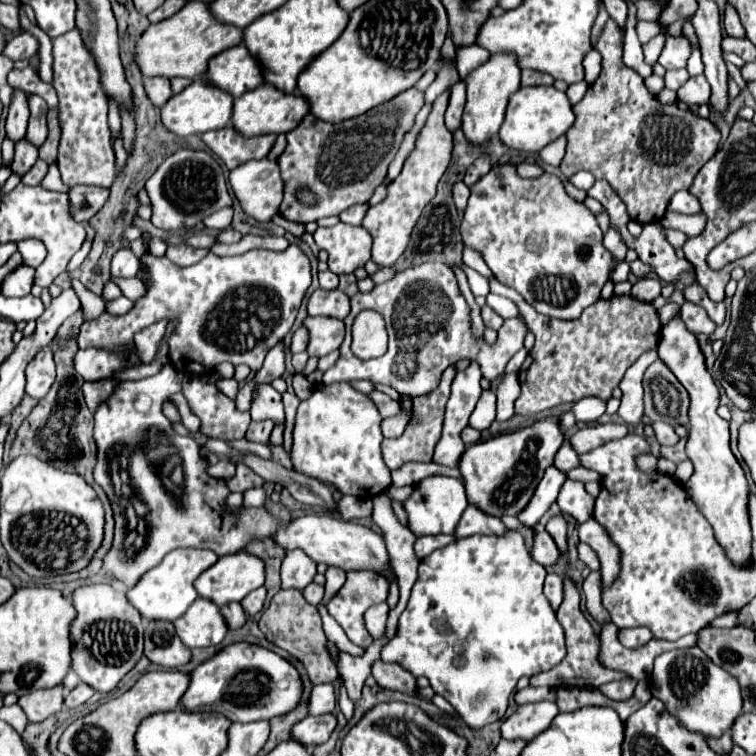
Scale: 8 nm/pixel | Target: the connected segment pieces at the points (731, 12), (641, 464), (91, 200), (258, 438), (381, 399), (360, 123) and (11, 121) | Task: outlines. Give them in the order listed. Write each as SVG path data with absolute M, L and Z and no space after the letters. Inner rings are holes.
M727 5L725 7L725 13L723 13L723 27L725 27L725 33L731 35L731 37L737 37L737 39L743 39L745 37L745 29L737 17L737 11Z
M651 454L639 455L636 457L635 461L641 471L649 472L656 470L657 458Z
M79 185L79 187L71 187L67 195L69 195L71 217L79 223L85 223L103 207L103 203L109 197L109 189Z
M263 421L263 423L251 423L247 433L245 433L245 439L247 441L255 441L255 443L267 443L269 441L269 435L271 435L271 429L273 429L273 423L271 421Z
M373 391L373 393L369 393L369 397L375 401L375 405L377 405L381 417L393 417L393 415L399 415L401 409L403 409L397 401L393 401L391 397L387 397L387 395L381 393L381 391Z
M409 89L403 95L397 95L389 103L383 103L355 119L347 119L343 123L327 123L319 121L315 115L307 115L299 127L287 133L287 149L277 159L283 177L283 203L279 213L297 223L319 221L321 217L339 215L341 211L367 203L377 185L383 183L387 175L387 167L399 149L403 135L411 129L415 115L423 107L423 93L417 89ZM301 185L321 185L311 187L319 195L319 207L305 211L295 197L293 191Z
M15 89L13 93L13 103L7 113L7 137L17 143L19 139L25 137L27 131L27 119L29 119L29 105L25 99L25 93L21 89Z

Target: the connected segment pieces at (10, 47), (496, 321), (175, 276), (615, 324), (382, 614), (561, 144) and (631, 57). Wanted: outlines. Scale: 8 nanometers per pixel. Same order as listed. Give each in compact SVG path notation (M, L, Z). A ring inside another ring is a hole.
M21 33L21 35L13 37L11 41L7 41L3 55L17 61L17 59L29 59L29 57L37 55L37 51L39 51L37 37L33 37L31 33Z
M485 305L481 311L483 311L483 321L485 321L489 327L493 327L495 331L503 325L503 317L501 317L499 313L495 313L491 307L487 307L487 305Z
M289 245L285 251L267 251L267 249L251 249L243 255L235 257L217 257L209 253L203 261L191 267L177 267L167 257L155 257L145 253L141 257L141 269L137 275L147 291L143 299L135 301L135 307L123 317L115 317L103 313L95 321L87 321L79 331L79 347L99 347L108 351L121 351L125 345L134 345L133 333L167 317L169 321L179 317L179 325L175 333L169 337L169 359L177 369L185 368L190 373L203 376L210 374L213 365L221 361L229 361L233 365L245 363L251 371L259 371L263 359L271 347L275 347L291 329L297 309L305 297L307 287L311 285L311 267L309 257L297 247Z
M495 277L489 283L491 293L503 295L517 305L535 335L535 345L519 371L521 395L515 401L515 413L535 415L553 407L567 407L589 395L609 399L639 355L659 343L661 323L657 311L649 303L641 303L629 295L599 299L579 319L559 321L537 313L515 289L501 285Z
M373 605L365 611L365 627L371 633L373 639L379 639L385 635L385 623L387 623L387 605Z
M562 135L539 152L541 160L546 164L559 166L565 154L566 144L567 139Z
M625 1L627 7L629 7L629 15L627 15L627 23L625 23L625 47L623 47L623 63L627 67L631 67L633 71L637 71L643 79L649 77L653 71L651 71L651 65L645 63L643 59L643 51L641 51L641 43L637 39L637 33L635 33L635 25L637 25L637 19L635 19L635 5L631 1Z

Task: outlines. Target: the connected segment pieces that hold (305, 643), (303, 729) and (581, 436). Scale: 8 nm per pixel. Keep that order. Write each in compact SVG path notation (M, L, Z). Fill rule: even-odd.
M289 589L289 591L279 591L269 607L263 611L261 619L259 619L259 629L265 633L265 637L269 641L273 641L277 647L289 651L293 657L297 657L313 683L333 683L339 675L337 675L337 667L331 659L331 653L327 649L327 637L323 633L321 627L321 615L319 609L311 603L307 603L303 599L303 593L297 589Z
M331 713L317 715L317 717L309 715L303 721L299 721L297 725L293 725L291 735L299 743L303 743L305 747L315 747L315 745L325 743L329 739L335 725L337 725L337 719Z
M605 423L605 425L595 425L595 427L583 427L579 429L571 439L571 447L577 453L587 453L611 439L619 439L623 435L627 435L627 425L621 423Z

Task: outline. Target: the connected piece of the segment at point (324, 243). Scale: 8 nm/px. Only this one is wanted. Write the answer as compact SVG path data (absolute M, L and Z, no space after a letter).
M339 223L335 227L317 227L313 233L319 249L327 251L328 268L337 275L351 275L371 259L371 235L365 227Z

